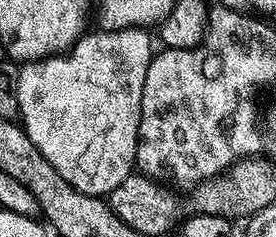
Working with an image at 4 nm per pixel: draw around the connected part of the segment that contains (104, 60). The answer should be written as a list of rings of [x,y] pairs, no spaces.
[[[129,27],[126,31],[103,31],[98,30],[97,35],[82,34],[81,38],[64,53],[50,55],[47,59],[34,59],[32,63],[24,64],[17,72],[17,113],[20,126],[27,137],[55,165],[55,173],[63,177],[63,181],[70,183],[75,190],[88,195],[107,197],[115,185],[127,181],[129,175],[134,174],[137,162],[137,134],[139,133],[139,121],[141,120],[141,102],[143,101],[143,81],[147,77],[149,62],[153,60],[155,46],[149,40],[150,32],[140,27]]]

